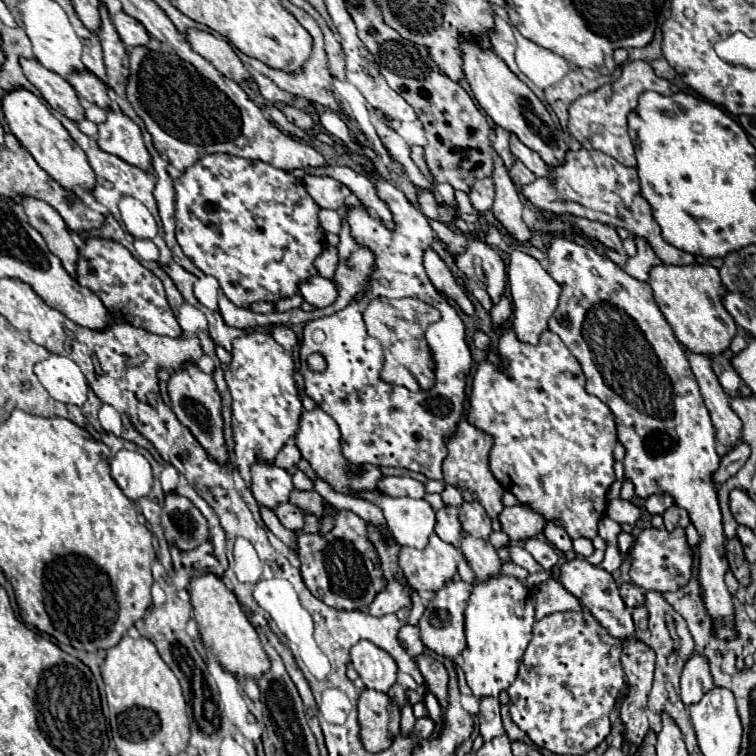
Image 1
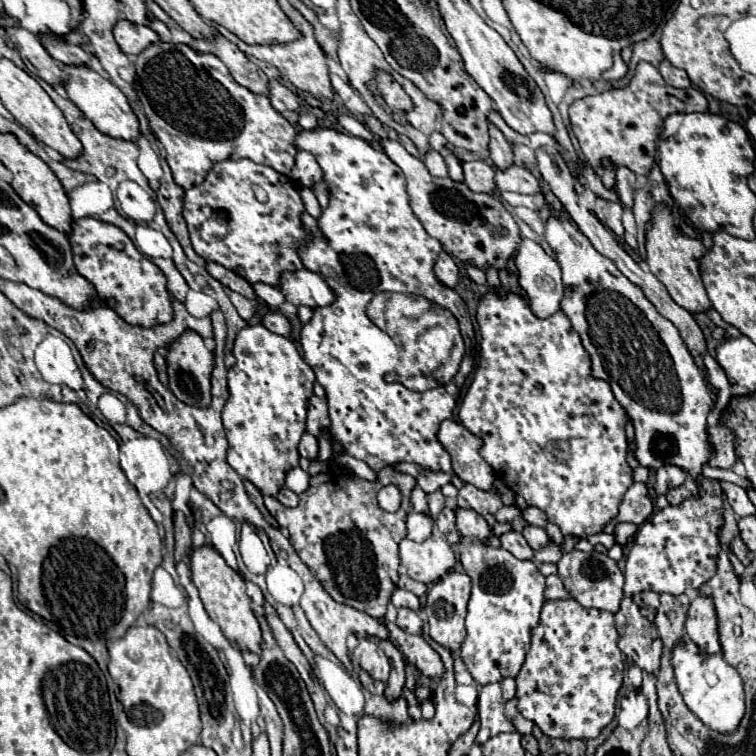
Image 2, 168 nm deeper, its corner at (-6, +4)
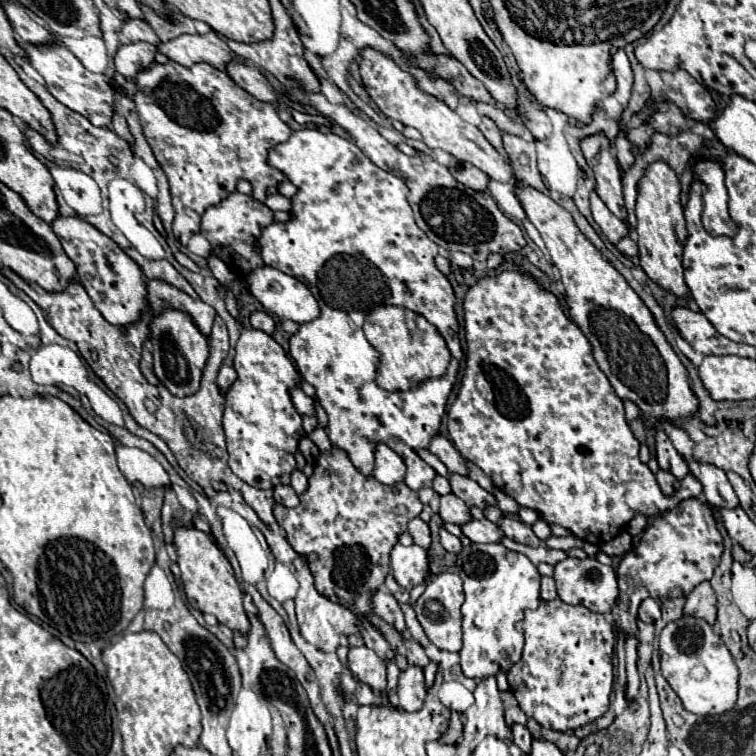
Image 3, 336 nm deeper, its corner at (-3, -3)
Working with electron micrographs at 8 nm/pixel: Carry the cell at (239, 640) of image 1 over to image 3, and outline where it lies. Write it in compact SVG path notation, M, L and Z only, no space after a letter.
M178 527L174 531L174 547L178 553L178 567L182 571L182 583L184 583L184 593L188 603L202 611L204 615L212 613L216 615L218 623L228 625L232 631L250 631L248 617L242 607L242 589L234 577L234 569L222 549L210 539L208 533L192 527Z

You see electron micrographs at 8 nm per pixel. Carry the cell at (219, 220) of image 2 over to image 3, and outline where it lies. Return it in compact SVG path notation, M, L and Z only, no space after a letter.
M236 191L228 195L228 199L224 199L220 205L206 209L206 213L202 215L202 235L210 241L214 255L226 259L230 267L238 267L242 273L246 273L262 265L262 259L256 251L256 241L262 229L272 221L274 213L264 203L258 203L250 195L242 195Z

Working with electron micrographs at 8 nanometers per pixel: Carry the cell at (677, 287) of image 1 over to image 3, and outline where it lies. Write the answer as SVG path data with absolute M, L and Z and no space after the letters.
M650 163L644 175L638 181L638 197L636 197L636 233L638 233L638 249L640 249L640 265L646 275L656 281L660 287L672 291L678 297L690 295L684 283L684 269L680 263L684 239L686 239L686 223L680 205L680 177L676 171L664 163Z

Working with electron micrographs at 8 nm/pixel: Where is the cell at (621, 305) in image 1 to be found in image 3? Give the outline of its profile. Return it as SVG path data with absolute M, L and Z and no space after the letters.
M514 179L514 193L520 199L530 223L540 231L546 249L550 251L550 259L562 275L570 319L590 341L594 357L618 397L634 401L640 407L640 413L654 427L658 427L658 419L674 421L696 413L698 399L690 391L688 373L636 291L582 235L564 207L552 201L546 193L520 185L518 179Z

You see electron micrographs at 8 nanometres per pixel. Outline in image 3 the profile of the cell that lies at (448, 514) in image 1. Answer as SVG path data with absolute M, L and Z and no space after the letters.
M444 527L440 529L440 543L442 543L442 547L446 549L446 551L450 551L450 553L460 553L462 551L462 543L460 543L460 537L456 537L456 535L452 535L452 533L448 533Z

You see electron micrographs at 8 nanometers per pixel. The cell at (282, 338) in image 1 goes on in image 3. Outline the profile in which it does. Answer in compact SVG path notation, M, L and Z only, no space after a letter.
M252 311L250 313L250 323L252 323L254 329L260 329L268 335L272 335L272 331L274 331L274 321L266 311Z

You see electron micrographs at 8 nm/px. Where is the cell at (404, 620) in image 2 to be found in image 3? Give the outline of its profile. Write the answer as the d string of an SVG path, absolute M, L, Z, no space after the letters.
M384 587L376 589L372 593L370 605L372 605L372 613L378 615L380 619L384 619L386 623L390 623L392 627L396 627L398 631L404 631L406 629L406 623L404 623L404 615L400 611L400 605L398 605L398 601L394 599L394 595L390 591L386 591Z

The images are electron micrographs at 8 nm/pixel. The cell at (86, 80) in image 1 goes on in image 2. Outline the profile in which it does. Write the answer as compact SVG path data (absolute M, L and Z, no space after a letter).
M41 36L43 38L43 46L45 50L61 64L87 64L87 68L91 66L91 56L87 50L67 44L67 42L57 42L53 36Z

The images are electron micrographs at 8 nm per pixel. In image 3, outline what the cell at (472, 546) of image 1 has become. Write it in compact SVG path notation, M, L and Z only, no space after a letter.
M448 493L448 495L440 495L438 515L442 517L442 521L462 525L462 523L466 523L470 519L470 509L466 507L466 503L460 497Z

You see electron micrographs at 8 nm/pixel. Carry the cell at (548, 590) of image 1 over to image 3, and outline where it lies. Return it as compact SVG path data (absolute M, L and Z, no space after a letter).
M542 577L542 591L540 591L540 597L544 601L550 601L550 599L556 599L558 593L556 593L556 583L552 577Z

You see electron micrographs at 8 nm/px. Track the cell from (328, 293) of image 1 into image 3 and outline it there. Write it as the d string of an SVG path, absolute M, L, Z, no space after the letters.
M262 265L262 267L256 267L256 271L242 275L242 279L248 283L250 293L264 305L264 309L278 315L280 319L290 319L290 321L296 321L302 325L302 323L308 323L320 315L318 303L312 297L312 293L308 291L308 287L304 283L300 283L296 277L282 273L280 269Z

